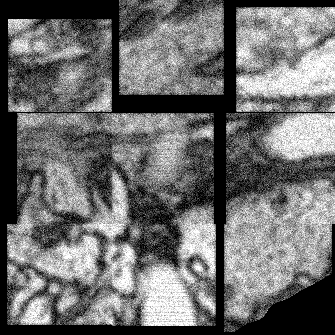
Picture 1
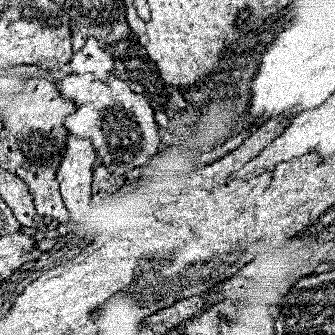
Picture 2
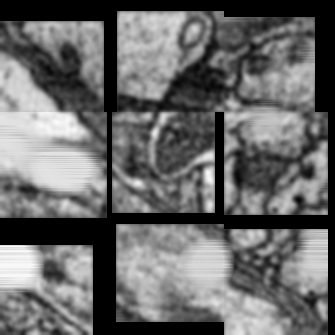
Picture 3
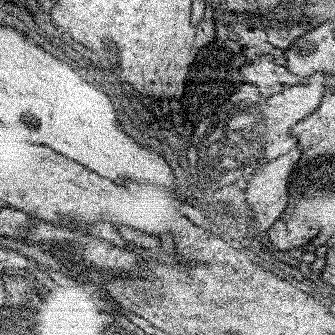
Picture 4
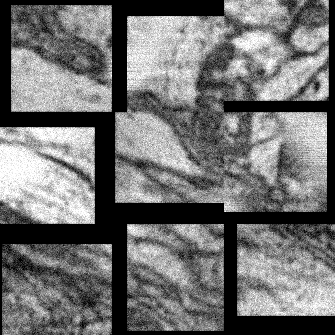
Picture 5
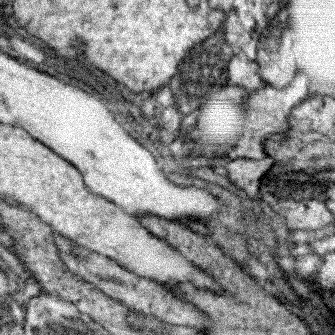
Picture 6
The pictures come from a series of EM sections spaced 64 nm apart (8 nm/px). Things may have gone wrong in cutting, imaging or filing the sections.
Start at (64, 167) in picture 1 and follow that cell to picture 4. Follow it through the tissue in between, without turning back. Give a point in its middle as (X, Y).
(266, 190)

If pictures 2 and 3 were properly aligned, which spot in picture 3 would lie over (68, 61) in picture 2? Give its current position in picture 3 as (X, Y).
(237, 107)

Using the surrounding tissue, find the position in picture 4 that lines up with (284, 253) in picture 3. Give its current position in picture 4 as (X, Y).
(325, 251)

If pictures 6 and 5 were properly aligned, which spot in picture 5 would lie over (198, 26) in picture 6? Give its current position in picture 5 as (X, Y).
(215, 26)

